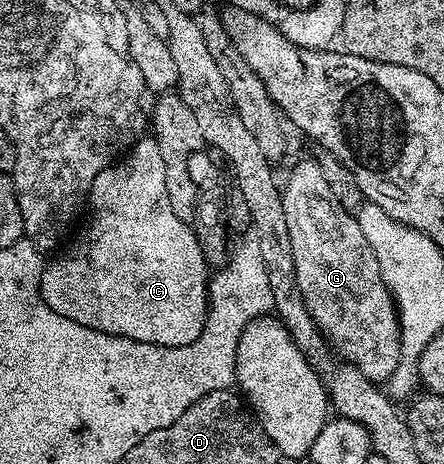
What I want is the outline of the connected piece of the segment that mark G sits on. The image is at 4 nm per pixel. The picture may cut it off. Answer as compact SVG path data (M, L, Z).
M316 159L301 161L290 171L289 178L283 181L281 198L283 199L283 215L287 215L287 231L291 234L291 255L295 255L295 279L299 283L299 291L303 295L303 299L307 303L307 309L311 311L315 323L321 328L321 333L325 340L331 343L332 348L348 364L355 366L355 368L361 371L369 381L374 383L388 382L389 376L393 374L395 367L403 359L401 356L401 322L397 319L397 307L393 300L393 294L385 286L385 280L379 271L379 263L375 259L375 251L371 251L371 243L367 239L367 235L363 235L356 216L348 213L339 203L339 199L335 199L335 195L331 195L331 187L327 187L327 179L323 179L323 171Z

